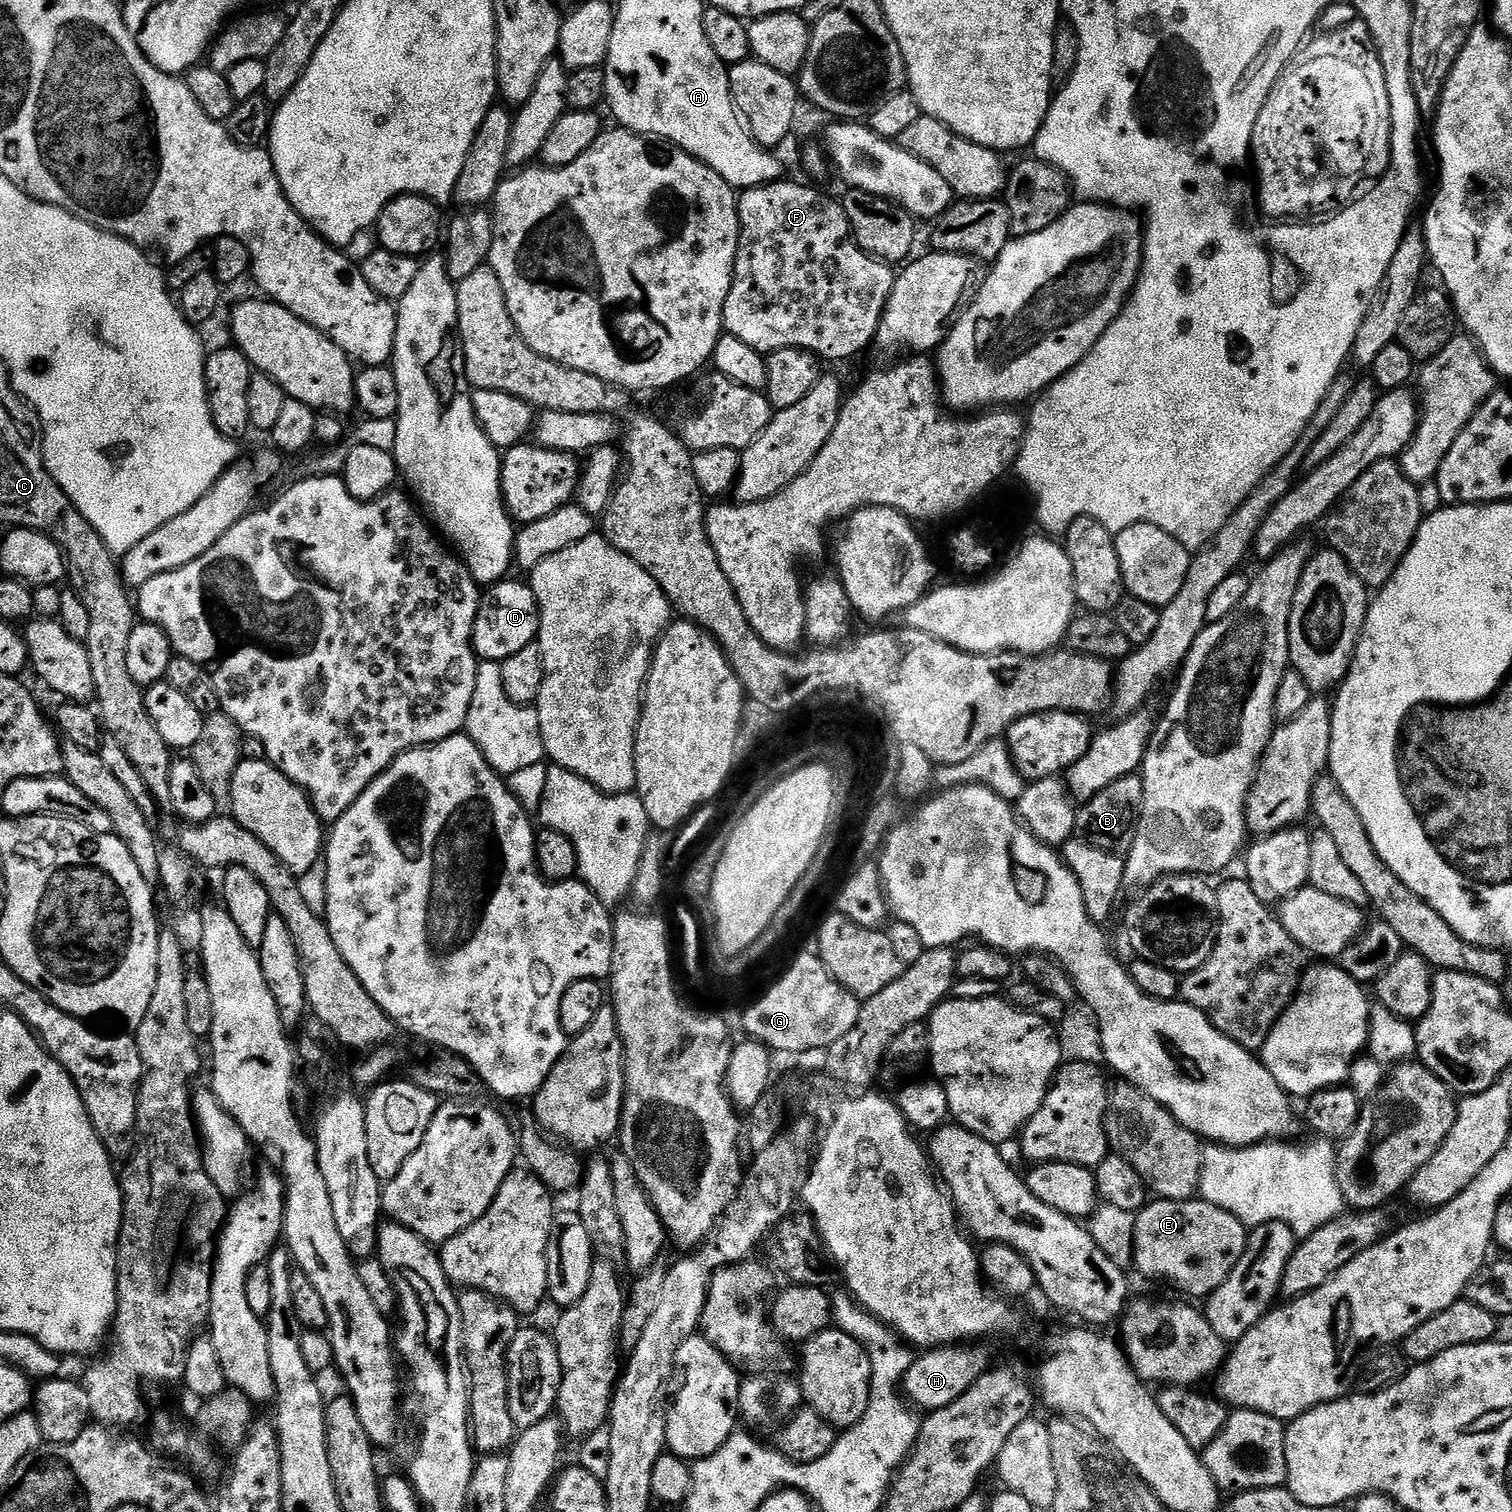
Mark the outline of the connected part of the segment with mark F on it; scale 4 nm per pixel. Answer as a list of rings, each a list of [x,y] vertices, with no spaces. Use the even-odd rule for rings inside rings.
[[[781,178],[775,184],[763,184],[760,188],[746,188],[739,193],[736,201],[738,206],[738,218],[740,219],[740,241],[738,242],[738,254],[736,265],[732,275],[730,294],[726,298],[726,310],[724,311],[724,332],[734,338],[742,338],[746,346],[762,353],[770,353],[774,350],[786,350],[787,348],[804,348],[807,352],[813,352],[821,361],[848,360],[856,356],[867,344],[871,345],[876,338],[876,331],[880,325],[880,319],[884,313],[886,302],[892,293],[892,287],[896,281],[897,273],[893,265],[885,264],[882,260],[876,260],[869,252],[863,252],[852,237],[852,227],[846,218],[846,210],[839,199],[827,196],[816,188],[807,188],[804,184],[795,184],[792,180]]]

